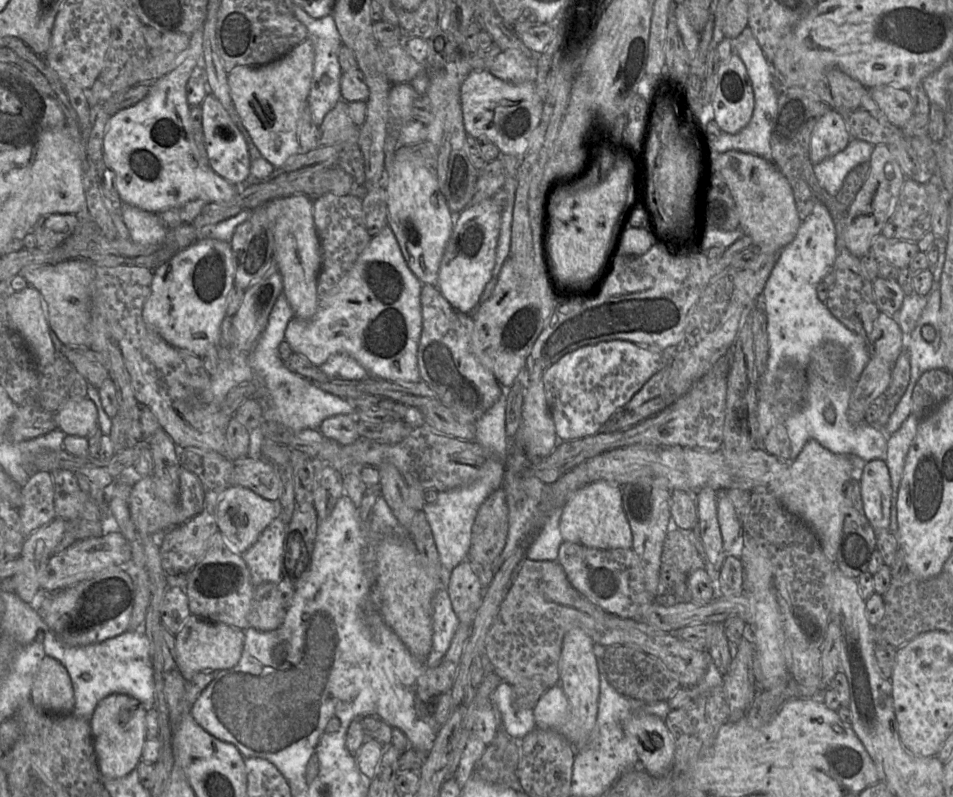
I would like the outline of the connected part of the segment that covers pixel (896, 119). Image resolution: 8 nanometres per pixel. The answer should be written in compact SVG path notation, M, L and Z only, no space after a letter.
M889 85L870 88L870 94L887 120L902 128L914 115L913 101L908 90Z

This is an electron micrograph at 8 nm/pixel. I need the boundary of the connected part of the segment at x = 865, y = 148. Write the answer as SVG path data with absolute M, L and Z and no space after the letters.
M851 138L843 151L814 164L813 171L819 185L835 197L847 174L859 164L870 160L873 147L866 141Z

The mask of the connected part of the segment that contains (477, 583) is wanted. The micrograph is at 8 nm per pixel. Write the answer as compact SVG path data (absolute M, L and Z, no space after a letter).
M470 561L461 562L451 571L446 591L459 621L472 625L485 589Z

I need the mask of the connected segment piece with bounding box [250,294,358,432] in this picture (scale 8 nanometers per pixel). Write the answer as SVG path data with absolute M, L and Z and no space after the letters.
M281 294L273 305L264 331L250 356L255 378L260 381L260 391L264 391L270 400L269 407L265 402L264 420L278 421L285 429L300 432L304 429L318 429L326 418L332 416L349 414L358 417L357 410L345 398L323 391L316 383L285 367L279 357L279 345L285 340L285 330L294 317L286 296Z

